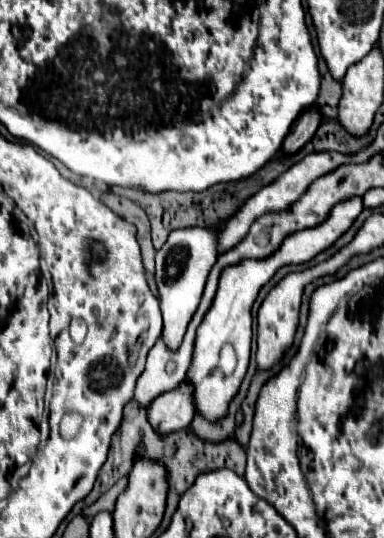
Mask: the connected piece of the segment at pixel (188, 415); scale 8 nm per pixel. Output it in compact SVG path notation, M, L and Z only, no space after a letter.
M183 382L177 390L171 390L169 394L161 394L161 398L155 398L149 404L147 420L159 436L167 436L171 432L189 428L195 416L191 394L193 388Z

